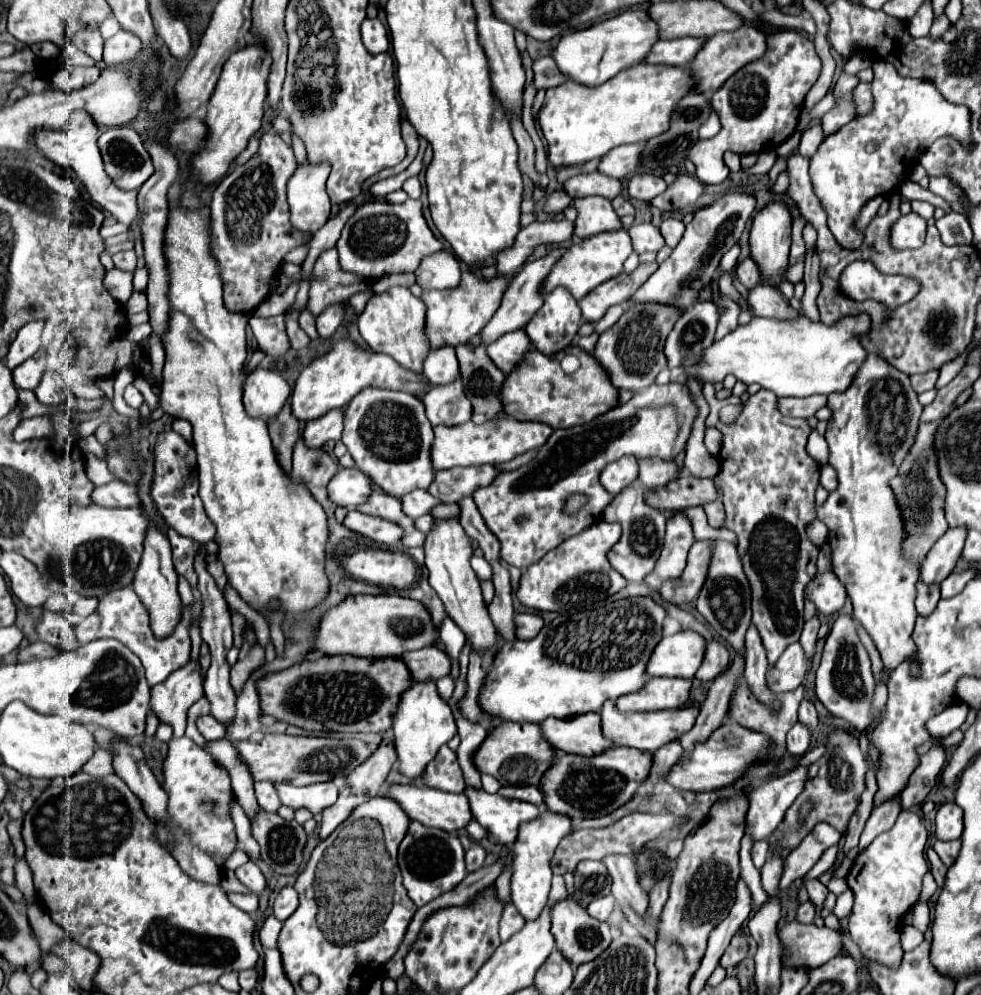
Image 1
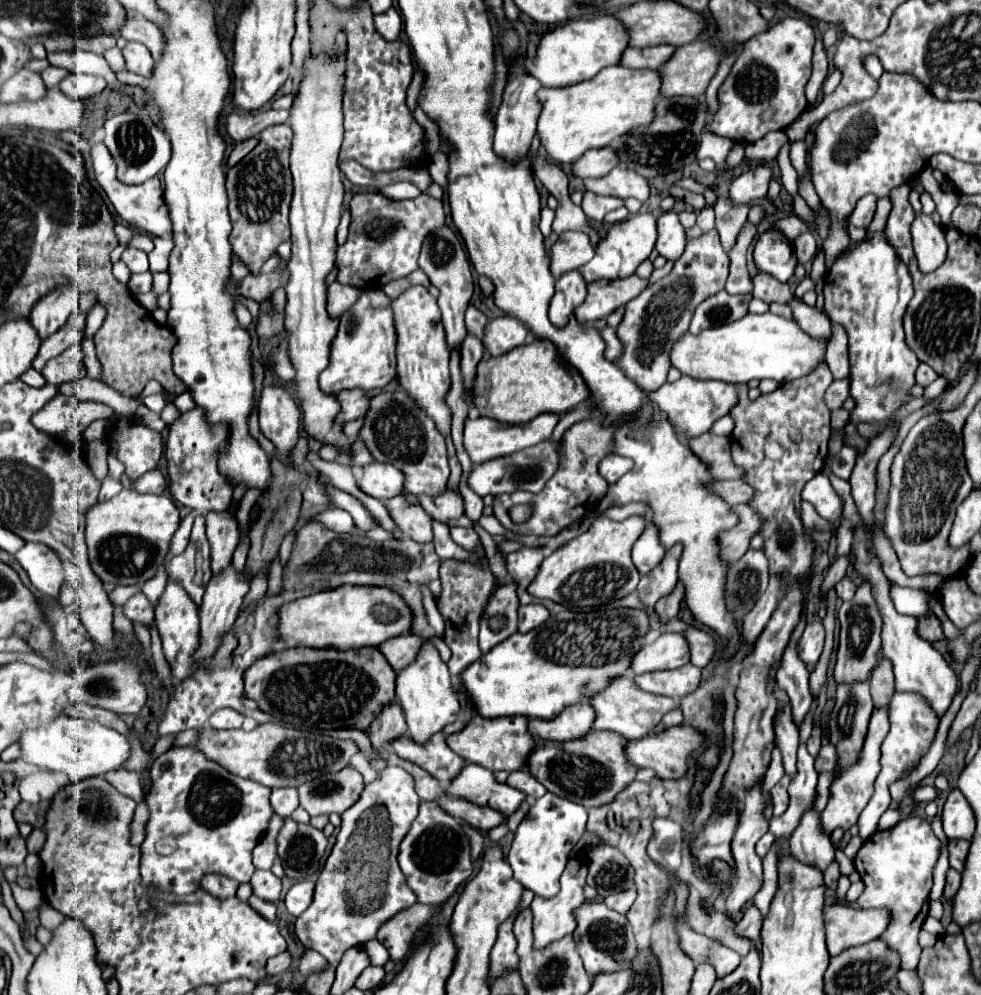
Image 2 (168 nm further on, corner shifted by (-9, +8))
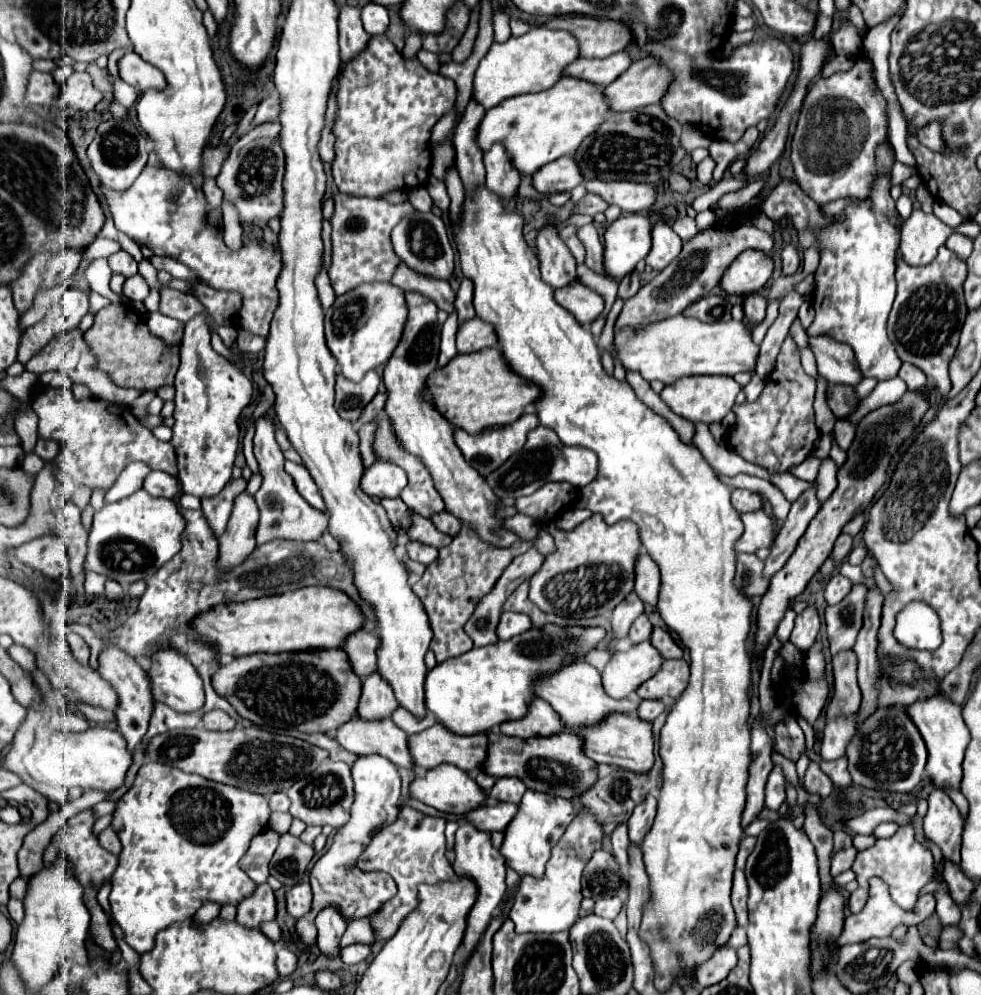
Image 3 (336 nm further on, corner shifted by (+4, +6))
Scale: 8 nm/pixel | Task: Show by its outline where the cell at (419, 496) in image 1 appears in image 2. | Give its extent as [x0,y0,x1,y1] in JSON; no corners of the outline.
[419,490,463,522]

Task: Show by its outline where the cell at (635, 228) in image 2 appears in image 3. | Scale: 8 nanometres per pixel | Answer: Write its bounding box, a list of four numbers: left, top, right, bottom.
[604,212,650,278]

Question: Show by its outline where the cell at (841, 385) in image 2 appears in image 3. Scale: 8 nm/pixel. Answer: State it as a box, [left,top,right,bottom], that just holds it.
[828,384,856,418]

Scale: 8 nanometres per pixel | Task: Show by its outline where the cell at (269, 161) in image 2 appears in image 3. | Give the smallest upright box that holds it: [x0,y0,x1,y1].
[216,122,284,226]

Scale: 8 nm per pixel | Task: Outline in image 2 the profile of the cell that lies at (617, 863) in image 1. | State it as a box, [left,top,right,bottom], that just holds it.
[677,924,741,978]

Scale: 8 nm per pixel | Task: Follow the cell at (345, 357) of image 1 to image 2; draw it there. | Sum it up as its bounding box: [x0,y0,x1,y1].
[319,290,397,394]

